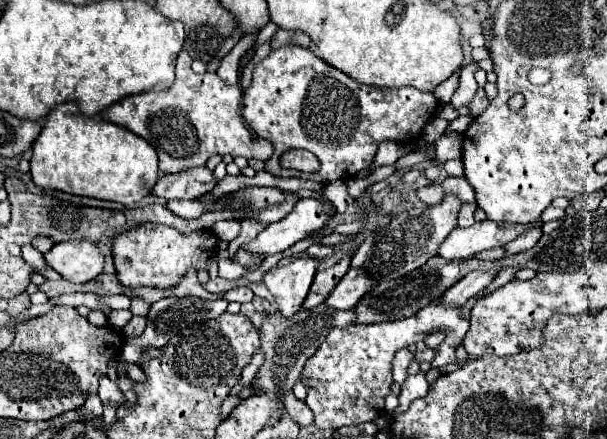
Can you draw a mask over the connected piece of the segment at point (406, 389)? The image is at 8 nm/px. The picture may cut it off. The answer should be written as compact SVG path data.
M416 373L416 375L408 377L401 385L400 397L398 397L400 405L390 415L393 417L396 413L404 413L414 399L426 397L426 393L428 393L428 383L426 383L424 373Z

